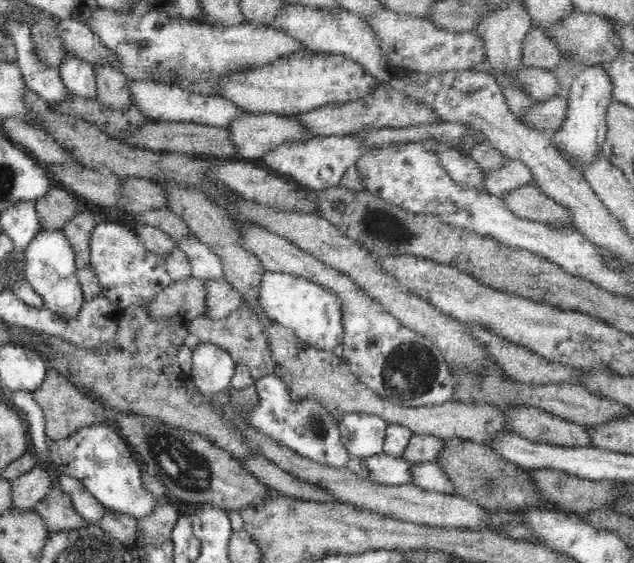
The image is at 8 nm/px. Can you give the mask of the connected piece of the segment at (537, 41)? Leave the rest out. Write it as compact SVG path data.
M532 25L524 39L522 65L553 70L561 61L555 42L542 28Z

